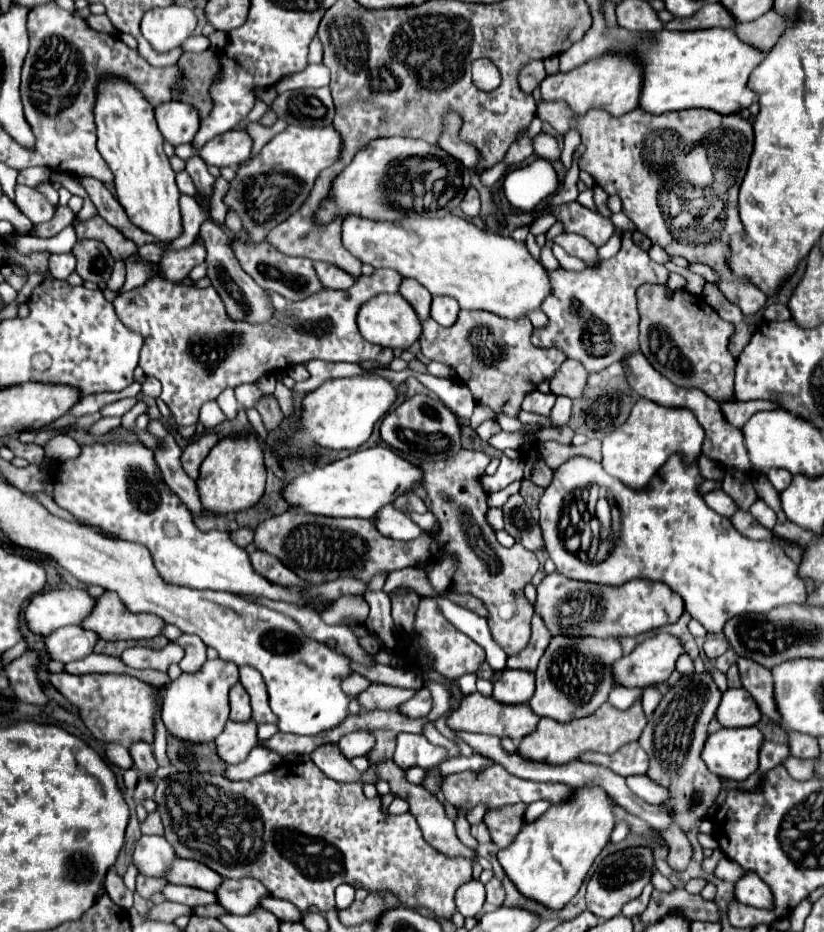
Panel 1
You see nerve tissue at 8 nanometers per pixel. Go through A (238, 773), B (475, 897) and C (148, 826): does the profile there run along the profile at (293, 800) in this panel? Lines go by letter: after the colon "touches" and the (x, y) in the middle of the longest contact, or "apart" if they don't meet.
A: touches (252, 777)
B: touches (457, 889)
C: touches (161, 821)

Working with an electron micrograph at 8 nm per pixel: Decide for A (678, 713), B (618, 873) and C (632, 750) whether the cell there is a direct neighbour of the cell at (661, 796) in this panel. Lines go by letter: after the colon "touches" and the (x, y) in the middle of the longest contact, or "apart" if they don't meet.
A: touches (663, 785)
B: apart
C: touches (635, 774)

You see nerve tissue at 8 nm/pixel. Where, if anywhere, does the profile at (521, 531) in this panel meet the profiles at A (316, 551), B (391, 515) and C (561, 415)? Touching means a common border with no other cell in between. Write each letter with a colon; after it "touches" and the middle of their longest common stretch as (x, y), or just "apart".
A: touches (525, 547)
B: apart
C: apart

